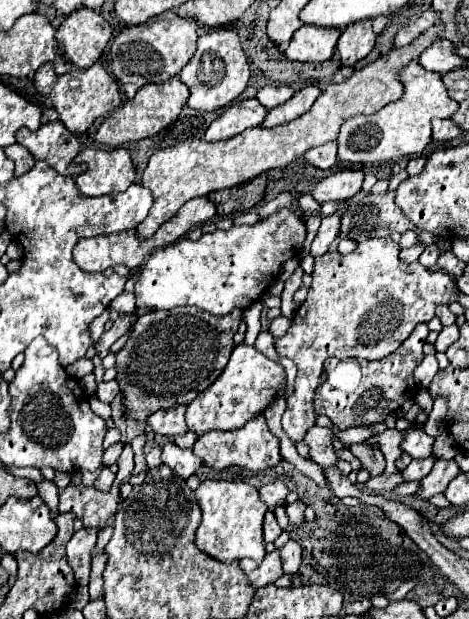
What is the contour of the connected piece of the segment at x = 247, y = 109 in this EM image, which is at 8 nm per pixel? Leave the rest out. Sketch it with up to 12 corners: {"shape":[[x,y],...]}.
{"shape":[[256,98],[226,108],[206,140],[238,136],[262,124],[268,110]]}

